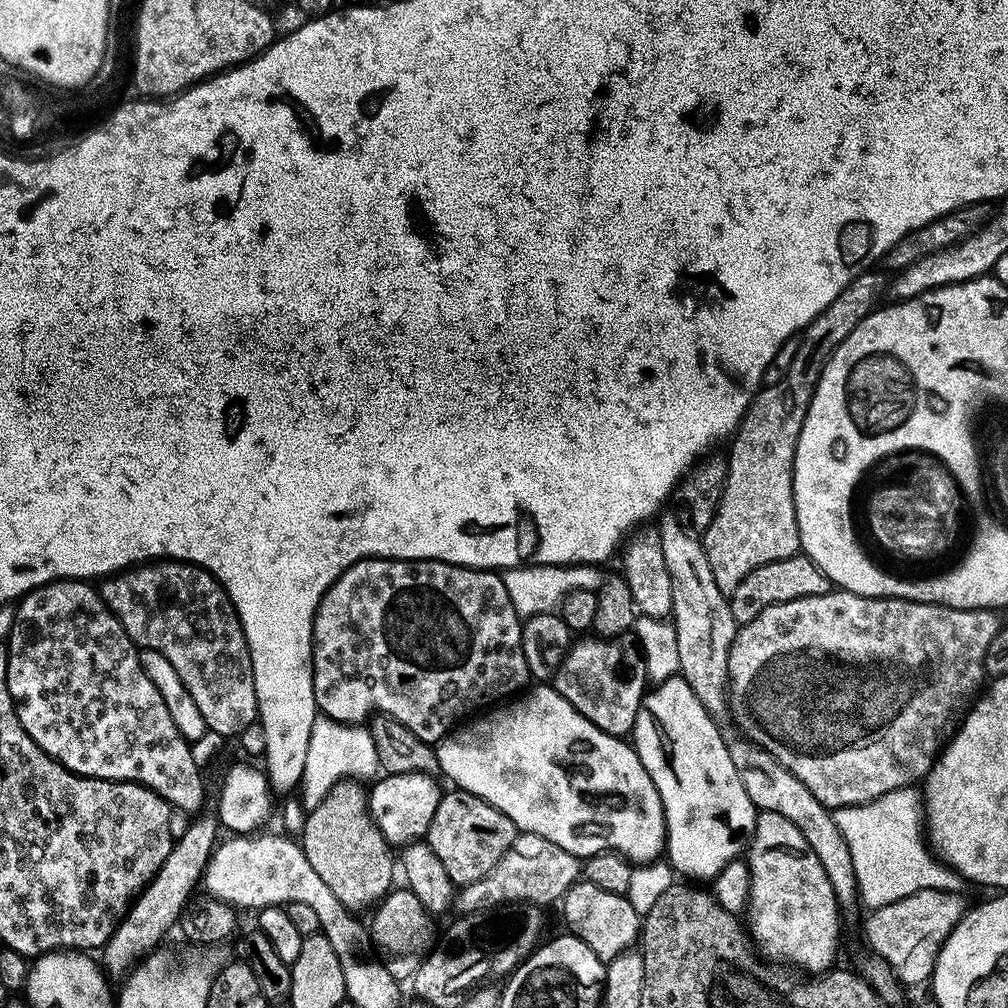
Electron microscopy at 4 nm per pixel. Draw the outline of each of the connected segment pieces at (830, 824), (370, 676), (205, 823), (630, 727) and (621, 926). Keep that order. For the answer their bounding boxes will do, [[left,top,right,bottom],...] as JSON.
[[730,738,860,909],[312,560,533,746],[102,814,222,981],[554,635,650,738],[562,882,642,962]]

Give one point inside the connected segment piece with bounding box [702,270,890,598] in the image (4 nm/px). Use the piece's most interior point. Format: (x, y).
(757, 524)

